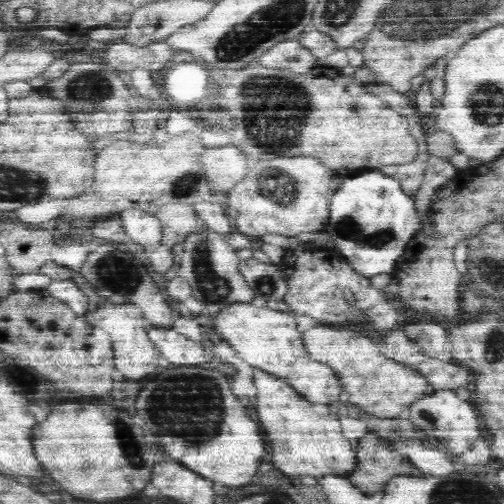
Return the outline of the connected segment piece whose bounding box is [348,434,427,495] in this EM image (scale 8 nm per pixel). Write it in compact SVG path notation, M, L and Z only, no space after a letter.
M364 436L359 440L358 472L350 474L349 481L361 492L380 494L385 492L388 482L394 476L410 476L410 478L426 478L420 468L406 460L396 448L388 448L384 438Z

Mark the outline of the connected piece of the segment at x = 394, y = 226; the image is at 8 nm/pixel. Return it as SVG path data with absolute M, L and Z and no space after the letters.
M376 169L368 170L366 174L352 174L348 180L344 180L334 192L330 204L330 216L327 230L328 235L334 241L334 250L339 256L349 264L352 271L357 272L360 276L370 279L376 274L388 274L394 270L394 262L402 254L402 248L406 246L406 240L410 240L410 232L418 230L418 219L412 197L407 196L401 191L400 185L391 176L380 174Z

